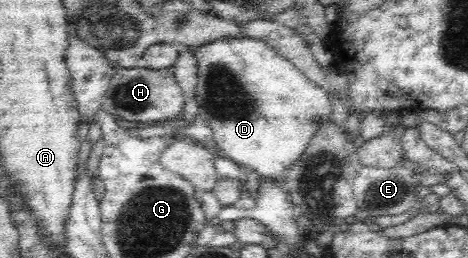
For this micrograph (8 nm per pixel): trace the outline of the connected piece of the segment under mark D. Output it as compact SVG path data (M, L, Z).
M246 36L238 38L219 38L204 46L198 47L195 50L195 57L197 60L197 82L194 100L196 100L199 112L202 112L202 116L206 118L208 127L210 127L212 133L214 133L214 153L221 158L226 158L231 162L238 163L243 170L256 171L258 175L265 178L265 180L279 180L281 185L284 186L286 184L286 181L284 181L284 172L292 166L292 163L300 162L300 155L307 147L308 142L311 141L312 135L316 132L318 125L322 121L326 121L326 123L332 122L330 120L332 102L329 100L328 95L319 86L316 86L315 82L308 80L308 78L295 67L294 63L288 62L288 59L280 56L277 50L274 50L260 39L253 39Z

